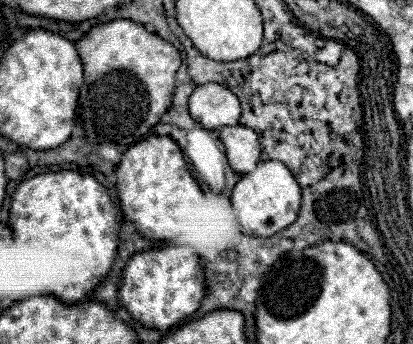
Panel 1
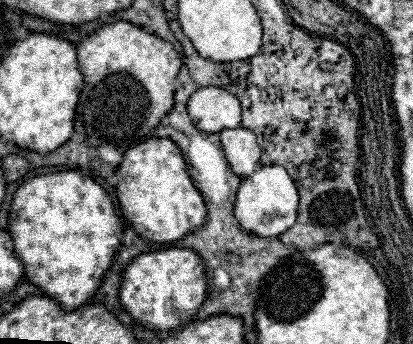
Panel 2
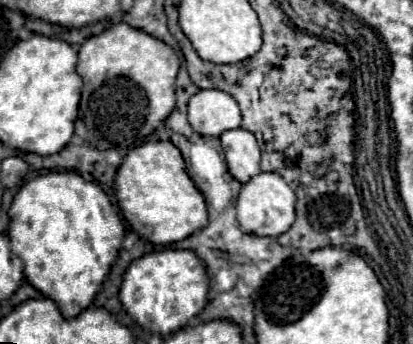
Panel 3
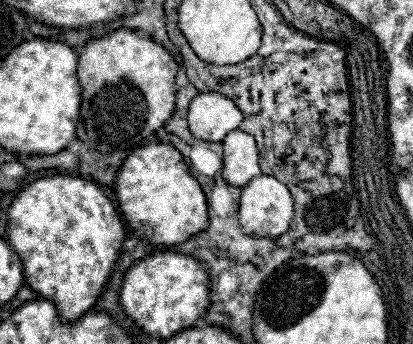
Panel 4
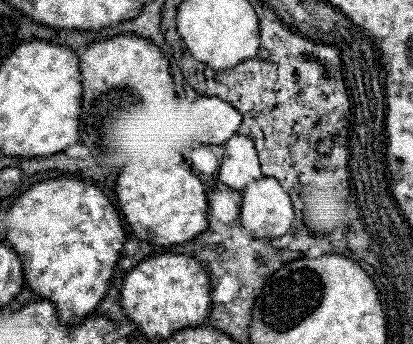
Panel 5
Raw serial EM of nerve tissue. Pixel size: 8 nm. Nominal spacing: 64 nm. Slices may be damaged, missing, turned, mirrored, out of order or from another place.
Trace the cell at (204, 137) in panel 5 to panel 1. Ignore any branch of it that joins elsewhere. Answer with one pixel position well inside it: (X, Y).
(213, 106)

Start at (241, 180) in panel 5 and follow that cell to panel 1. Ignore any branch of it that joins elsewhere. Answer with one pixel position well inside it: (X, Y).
(243, 148)

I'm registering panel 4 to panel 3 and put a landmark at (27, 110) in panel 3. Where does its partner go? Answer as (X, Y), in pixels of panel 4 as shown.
(27, 110)

